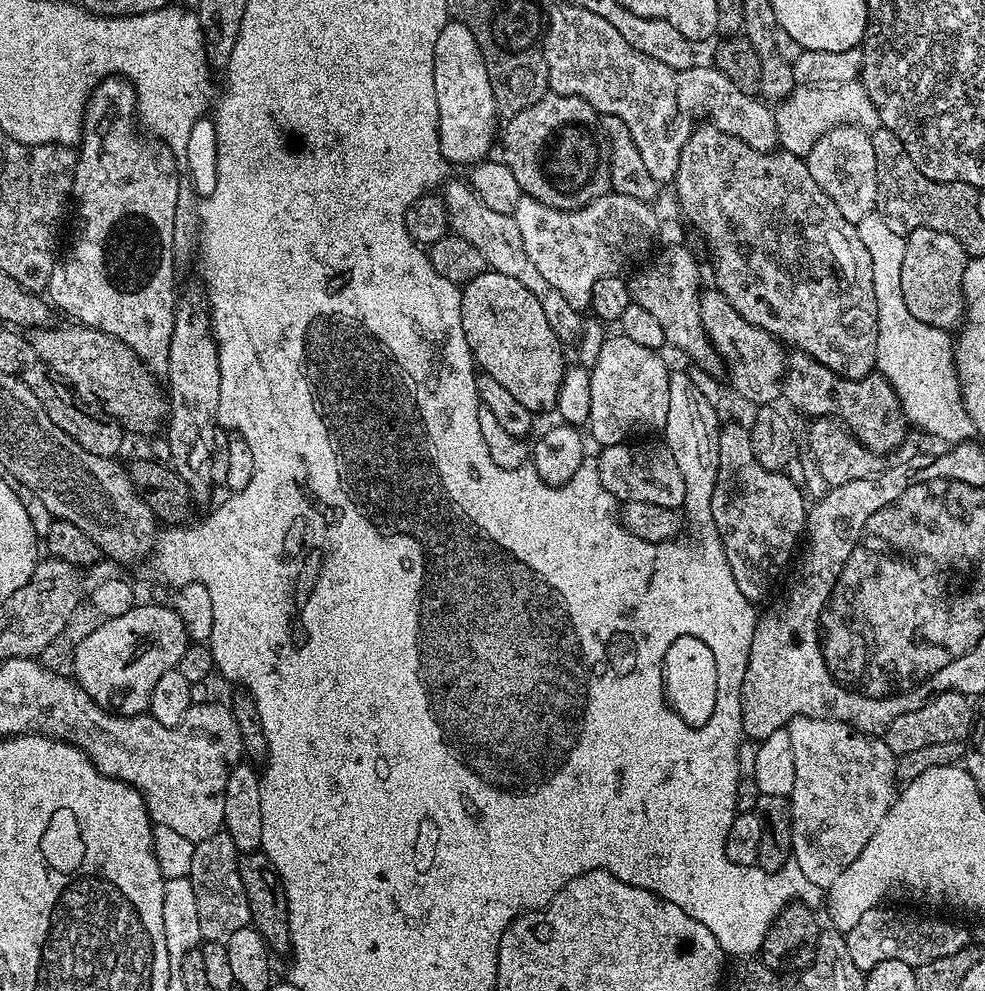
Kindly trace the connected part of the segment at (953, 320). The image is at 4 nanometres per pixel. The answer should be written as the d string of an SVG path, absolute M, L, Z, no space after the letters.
M916 229L906 237L906 255L902 257L902 298L906 302L906 310L917 316L919 322L937 327L938 330L951 333L964 323L964 291L962 278L968 265L969 257L957 238L941 231Z

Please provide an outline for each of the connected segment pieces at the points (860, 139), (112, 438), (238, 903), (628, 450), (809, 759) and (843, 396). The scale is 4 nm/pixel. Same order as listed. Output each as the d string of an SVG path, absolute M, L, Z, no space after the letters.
M840 124L832 128L826 134L822 134L814 142L810 154L806 157L806 163L814 182L822 186L826 198L842 210L842 218L846 218L851 224L859 224L862 218L873 215L876 211L876 199L878 198L877 167L874 162L874 149L871 145L870 135L863 128L855 128L852 124Z
M33 362L26 366L22 373L22 379L26 386L34 393L34 398L42 402L42 406L50 414L50 422L58 426L58 430L66 430L82 450L90 450L90 454L98 454L107 460L119 457L120 447L124 444L126 430L110 414L99 412L97 408L90 408L76 397L76 393L52 371L39 362Z
M221 830L210 838L195 841L187 878L194 886L194 895L198 897L198 922L202 925L205 941L227 942L234 930L242 930L251 925L250 902L246 898L246 890L242 890L240 858L241 853L236 851L234 842L226 831Z
M638 442L606 445L599 449L600 457L595 457L594 463L598 478L602 478L602 486L606 486L606 490L620 502L654 502L654 506L683 509L686 482L682 482L682 470L678 470L678 462L674 462L674 454L670 454L668 445L663 442L634 443Z
M795 716L786 726L790 734L790 747L794 749L794 790L792 802L792 860L814 886L826 890L862 854L866 842L874 838L874 830L882 826L882 818L898 795L895 774L897 756L882 738L857 732L848 724L837 720L823 720L809 716Z
M793 351L787 357L782 396L785 401L788 399L790 407L805 412L808 418L831 418L843 424L864 448L877 454L894 451L910 431L898 394L884 376L873 374L851 380L834 374L834 370L822 366L822 362L804 352Z

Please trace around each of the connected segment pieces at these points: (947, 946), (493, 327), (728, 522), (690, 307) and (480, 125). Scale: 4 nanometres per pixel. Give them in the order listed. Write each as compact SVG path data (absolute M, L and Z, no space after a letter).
M881 906L866 910L862 919L844 936L850 950L850 959L862 973L868 973L878 962L897 960L913 966L934 962L934 958L946 958L946 954L958 954L958 950L969 947L968 932L960 924L939 920L936 916L919 916L916 912L903 912L903 907Z
M491 270L463 285L460 297L462 334L466 334L477 369L506 386L526 410L540 414L547 408L555 409L566 367L566 348L554 330L550 330L538 298L518 278L506 278L506 274Z
M728 424L718 431L718 478L714 482L712 524L724 547L734 582L746 599L764 600L776 584L780 571L792 560L796 543L806 532L805 493L784 472L766 470L754 458L745 425Z
M664 248L636 277L628 280L632 303L654 314L655 320L662 325L662 334L669 345L673 344L680 352L689 356L691 363L700 367L711 376L719 377L722 361L716 348L708 341L702 326L700 313L700 268L688 248Z
M450 22L442 34L438 34L434 54L434 94L438 94L442 154L449 165L475 166L491 153L488 151L492 148L492 139L498 136L494 90L490 90L490 74L486 74L482 50L466 25Z

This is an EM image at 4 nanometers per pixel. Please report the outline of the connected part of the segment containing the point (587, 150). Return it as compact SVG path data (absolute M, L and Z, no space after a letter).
M549 91L547 96L538 98L538 102L534 102L534 106L526 106L526 110L522 110L522 114L514 114L507 117L505 126L502 128L502 140L504 136L504 156L502 155L503 163L507 164L508 168L514 174L514 178L518 182L521 193L523 195L534 198L538 202L542 202L551 208L558 210L574 210L586 206L594 198L602 198L607 196L612 186L612 167L610 166L610 150L608 149L608 140L604 136L603 130L600 128L600 116L596 109L590 106L590 102L586 102L577 96L567 96L566 94L558 94L554 91Z

